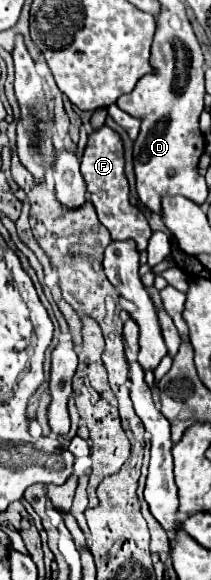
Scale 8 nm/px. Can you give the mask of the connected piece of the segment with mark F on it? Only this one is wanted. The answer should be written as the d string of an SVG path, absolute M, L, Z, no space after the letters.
M108 125L94 129L88 135L88 143L86 143L86 149L82 155L80 169L82 169L82 177L86 181L88 199L96 207L98 219L110 231L112 239L134 239L138 245L138 251L144 251L148 247L152 229L150 229L146 217L140 213L140 209L130 205L130 187L128 187L128 179L124 175L122 137Z

